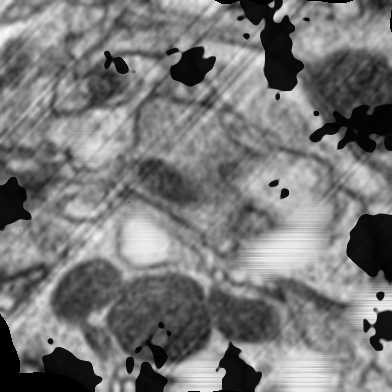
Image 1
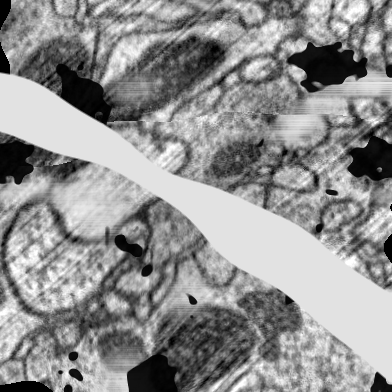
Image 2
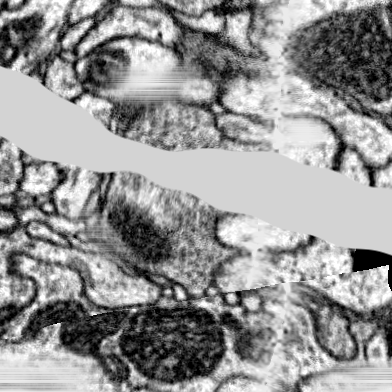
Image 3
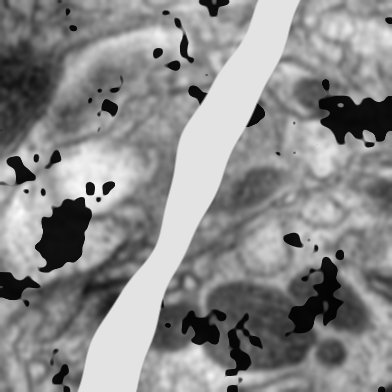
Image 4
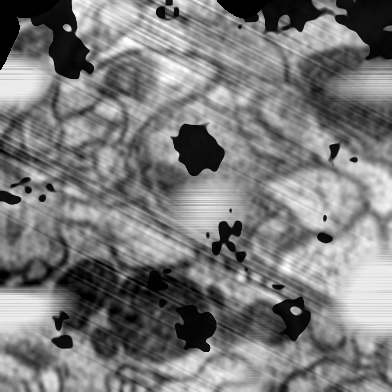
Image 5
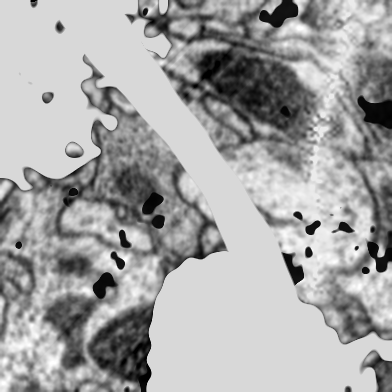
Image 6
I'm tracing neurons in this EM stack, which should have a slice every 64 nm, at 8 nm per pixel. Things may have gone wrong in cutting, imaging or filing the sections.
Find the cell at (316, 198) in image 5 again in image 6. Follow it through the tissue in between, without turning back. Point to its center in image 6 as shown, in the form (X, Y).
(284, 181)

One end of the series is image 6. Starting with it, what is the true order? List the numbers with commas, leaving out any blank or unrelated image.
6, 2, 4, 1, 3, 5

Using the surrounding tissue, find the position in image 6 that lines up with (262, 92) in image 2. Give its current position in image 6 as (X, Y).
(139, 125)

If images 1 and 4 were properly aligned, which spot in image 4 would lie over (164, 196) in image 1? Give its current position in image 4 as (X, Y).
(248, 205)

